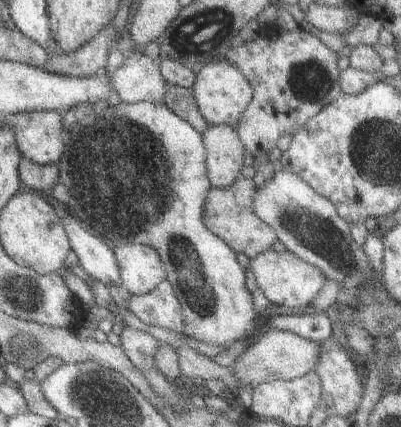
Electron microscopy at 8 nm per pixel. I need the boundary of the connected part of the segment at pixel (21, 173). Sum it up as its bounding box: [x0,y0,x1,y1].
[17,158,60,193]

